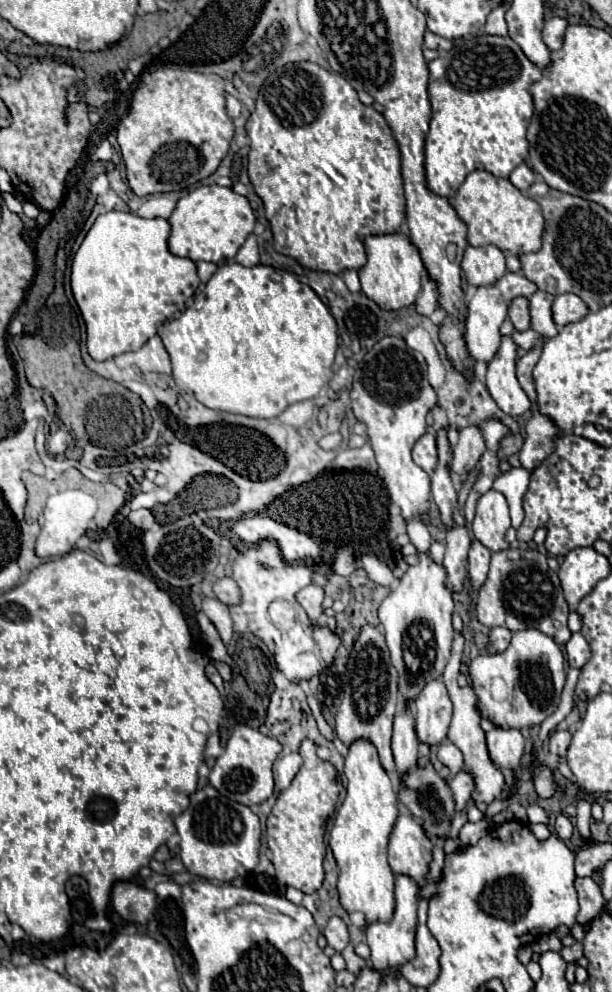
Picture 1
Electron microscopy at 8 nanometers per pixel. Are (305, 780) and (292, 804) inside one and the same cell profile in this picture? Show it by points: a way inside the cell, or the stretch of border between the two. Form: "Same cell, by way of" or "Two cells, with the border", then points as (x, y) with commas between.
Same cell, by way of (299, 798)

